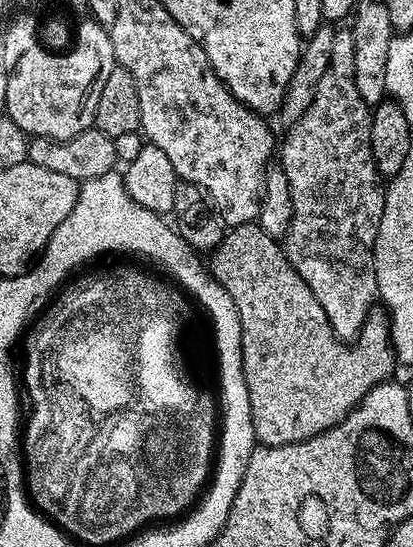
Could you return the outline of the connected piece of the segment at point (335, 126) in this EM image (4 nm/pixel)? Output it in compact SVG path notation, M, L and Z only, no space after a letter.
M336 30L331 48L331 59L327 61L327 73L323 73L315 89L315 101L297 123L288 128L289 136L279 147L279 166L287 173L287 185L291 193L293 216L289 232L283 236L285 255L291 261L295 273L307 281L315 301L323 305L331 329L342 341L352 341L363 329L365 319L378 302L373 242L379 233L379 221L383 217L386 188L381 187L383 176L373 160L371 149L370 104L363 101L355 85L355 41L352 30Z

